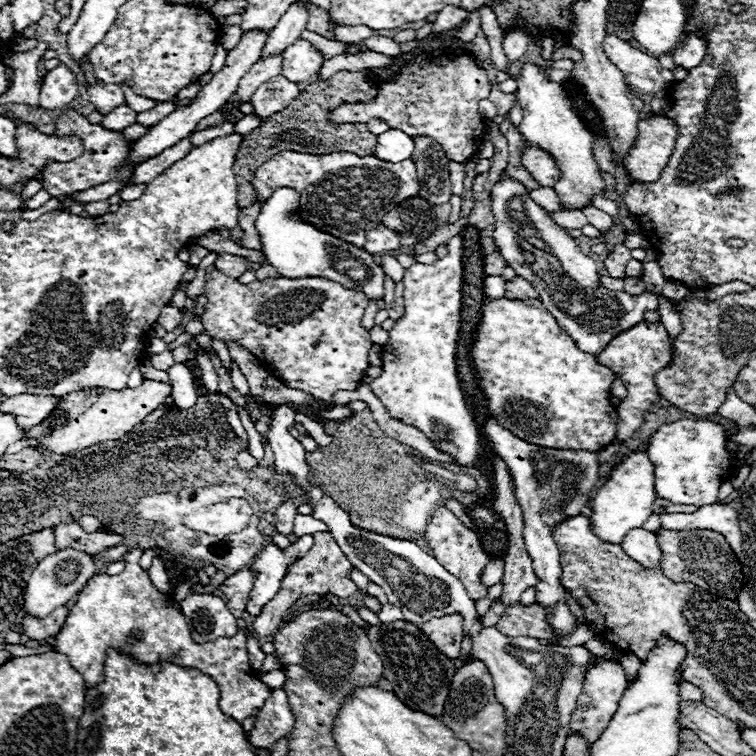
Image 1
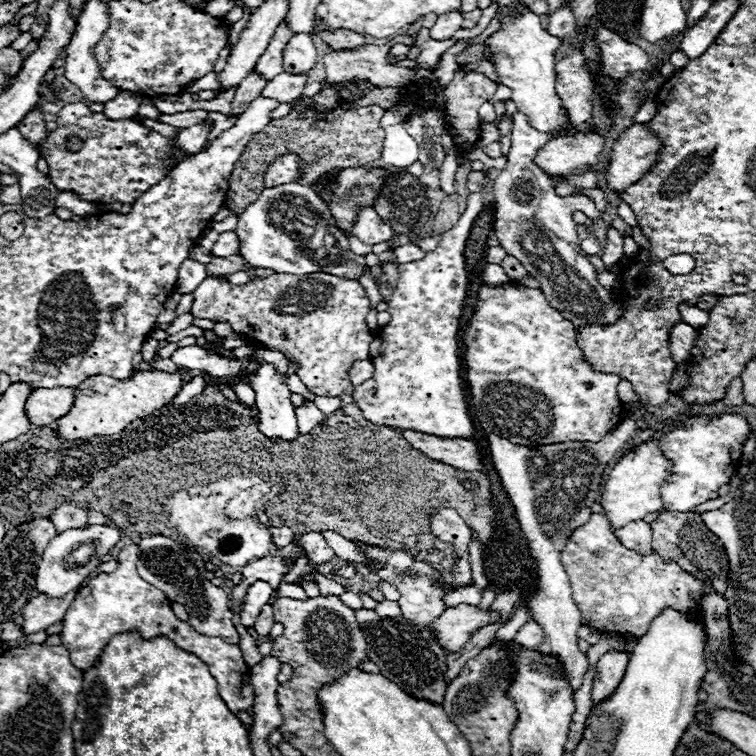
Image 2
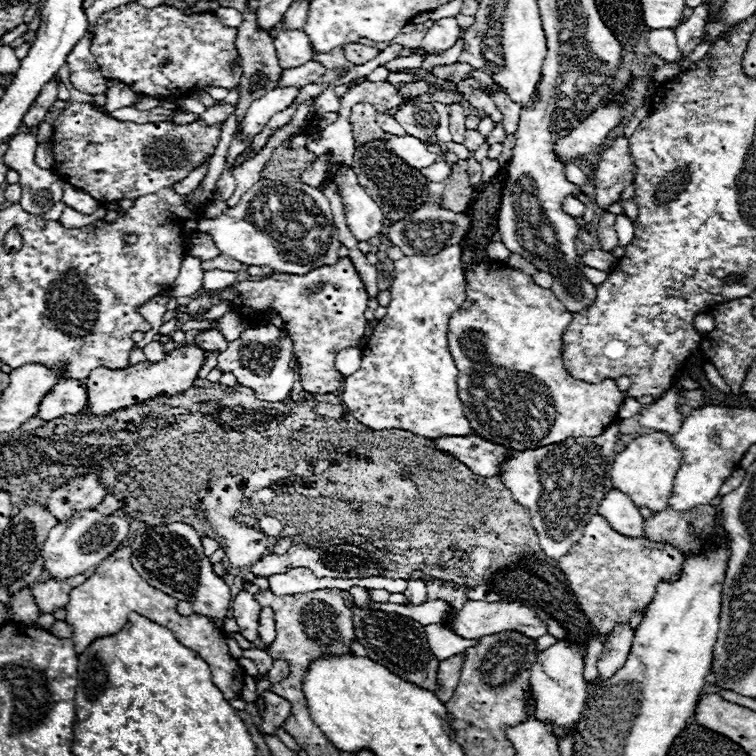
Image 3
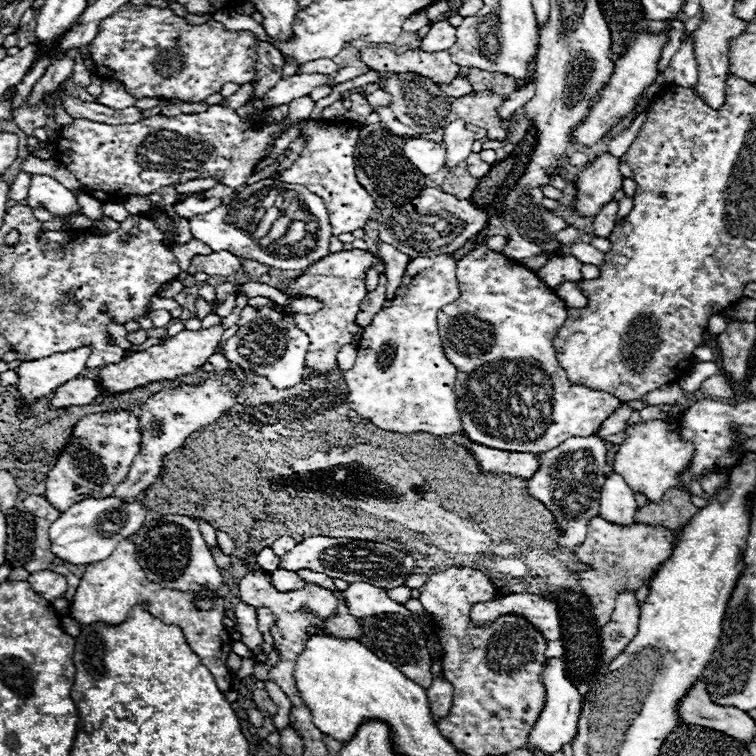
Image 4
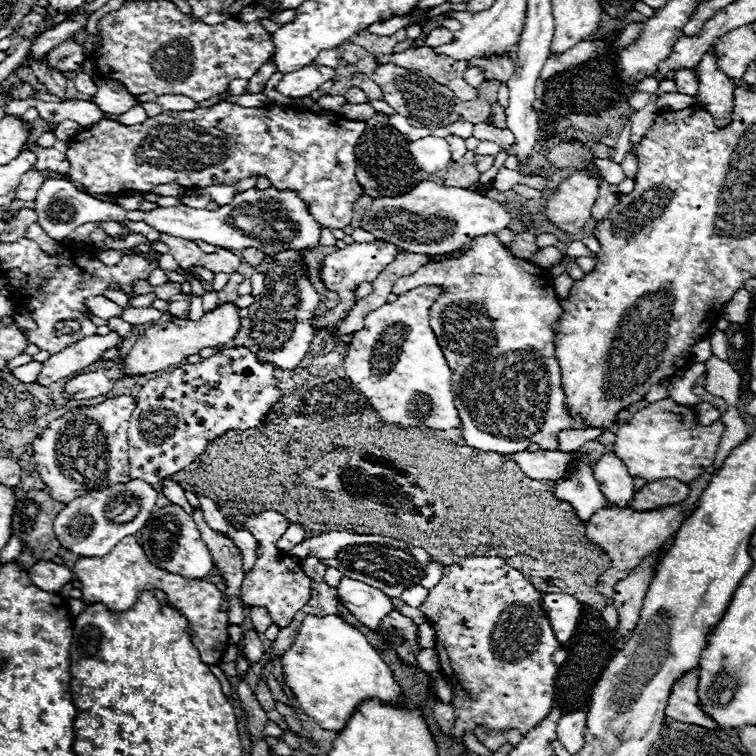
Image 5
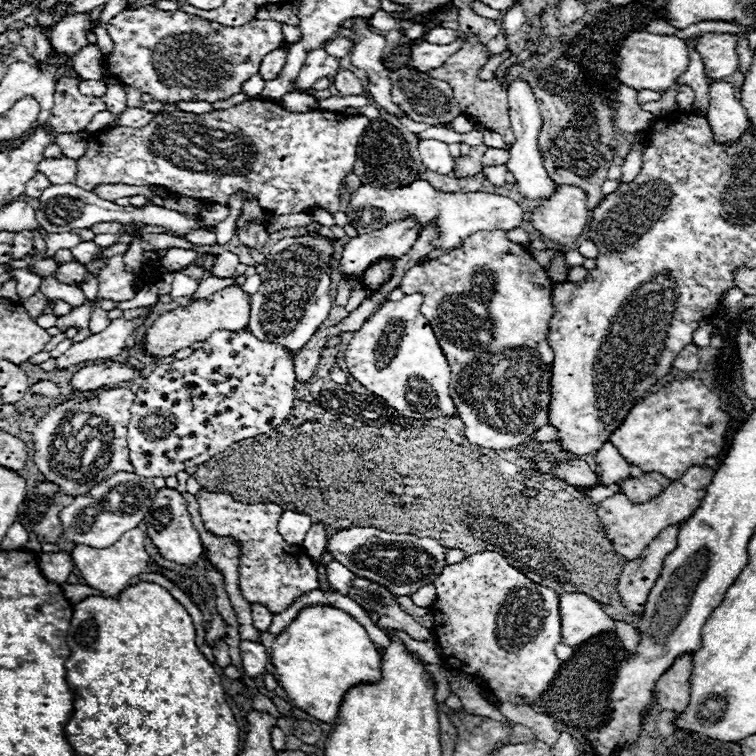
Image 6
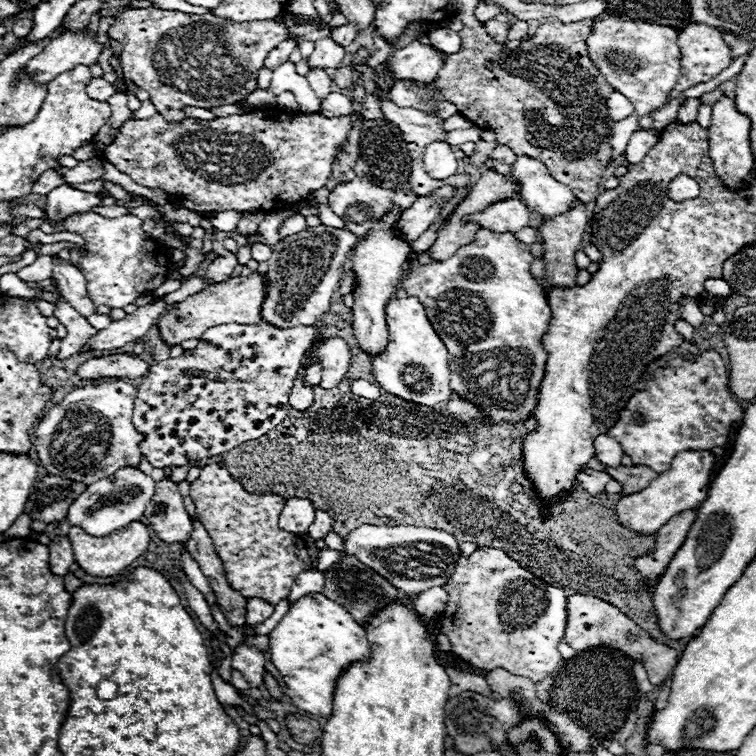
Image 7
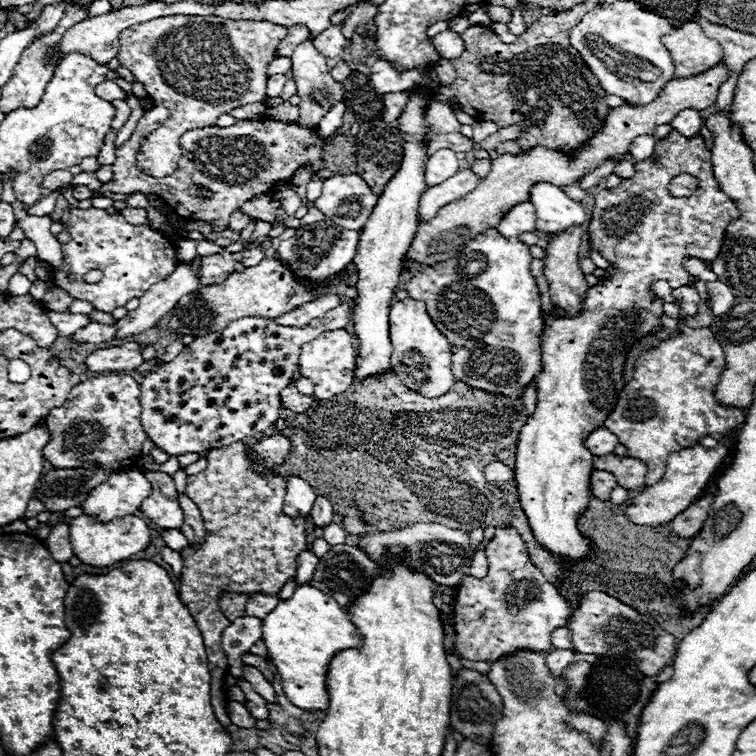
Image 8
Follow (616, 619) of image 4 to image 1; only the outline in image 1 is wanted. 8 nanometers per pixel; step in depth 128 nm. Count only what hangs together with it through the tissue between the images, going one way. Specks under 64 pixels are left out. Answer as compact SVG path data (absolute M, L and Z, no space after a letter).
M598 662L594 668L590 668L586 672L584 688L576 702L576 710L572 712L572 718L570 718L570 734L568 736L572 736L572 734L584 736L588 746L592 746L600 738L600 734L608 728L612 714L616 714L620 698L626 690L626 684L628 684L626 672L618 662Z

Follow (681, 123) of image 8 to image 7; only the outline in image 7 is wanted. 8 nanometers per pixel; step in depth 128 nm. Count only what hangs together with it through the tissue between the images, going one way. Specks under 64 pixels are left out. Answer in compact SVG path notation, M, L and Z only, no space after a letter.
M688 98L684 100L682 108L678 110L678 120L688 124L688 122L694 122L696 116L698 116L698 106L700 106L700 100L698 98Z

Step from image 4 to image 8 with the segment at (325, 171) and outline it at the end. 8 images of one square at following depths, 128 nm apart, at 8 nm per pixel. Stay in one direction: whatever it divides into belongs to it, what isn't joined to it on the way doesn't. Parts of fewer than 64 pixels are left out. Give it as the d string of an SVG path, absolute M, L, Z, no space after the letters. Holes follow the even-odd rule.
M162 106L146 112L132 136L116 148L114 184L112 192L124 194L158 194L172 212L186 220L204 220L212 226L228 226L228 218L234 210L240 210L244 202L260 194L270 194L278 184L290 184L294 174L310 166L314 174L322 170L322 152L332 136L320 136L318 126L306 128L298 122L280 122L280 120L238 120L234 126L206 126L186 132L186 144L182 142L182 158L178 168L164 178L152 178L142 174L136 168L136 156L148 134L152 134L162 120ZM200 184L212 190L210 198L200 198L190 194L190 188Z

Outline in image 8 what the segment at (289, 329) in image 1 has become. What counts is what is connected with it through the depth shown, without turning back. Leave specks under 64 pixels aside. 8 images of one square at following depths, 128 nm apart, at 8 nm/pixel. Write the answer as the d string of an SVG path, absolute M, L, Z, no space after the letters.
M460 170L458 174L454 174L446 182L436 184L436 186L428 186L422 192L422 198L418 204L418 220L430 222L442 206L466 196L478 182L480 182L480 178L472 170Z

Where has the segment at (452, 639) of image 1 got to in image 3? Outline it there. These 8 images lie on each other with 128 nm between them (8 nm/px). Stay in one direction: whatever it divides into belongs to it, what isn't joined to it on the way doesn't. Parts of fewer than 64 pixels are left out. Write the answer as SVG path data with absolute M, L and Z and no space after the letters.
M468 600L460 612L456 614L454 622L450 624L452 632L464 640L472 640L472 638L482 638L482 636L490 636L490 634L498 634L498 632L520 632L526 634L528 638L538 638L542 634L546 634L546 626L542 622L536 620L536 616L522 604L518 602L480 602L480 600Z

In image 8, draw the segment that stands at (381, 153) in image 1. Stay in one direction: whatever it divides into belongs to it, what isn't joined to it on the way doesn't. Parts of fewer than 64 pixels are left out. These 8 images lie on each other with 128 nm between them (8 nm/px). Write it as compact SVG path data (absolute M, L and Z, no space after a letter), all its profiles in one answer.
M448 148L434 152L424 166L424 178L428 186L436 186L448 180L456 172L458 172L458 158L456 158L456 152Z

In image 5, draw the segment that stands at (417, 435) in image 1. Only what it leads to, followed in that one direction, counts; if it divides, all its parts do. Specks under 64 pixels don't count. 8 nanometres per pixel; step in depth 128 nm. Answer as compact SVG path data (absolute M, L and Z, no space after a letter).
M536 450L536 452L516 452L506 454L504 460L512 460L520 466L520 470L532 480L558 480L568 476L566 466L570 462L570 454L558 450Z

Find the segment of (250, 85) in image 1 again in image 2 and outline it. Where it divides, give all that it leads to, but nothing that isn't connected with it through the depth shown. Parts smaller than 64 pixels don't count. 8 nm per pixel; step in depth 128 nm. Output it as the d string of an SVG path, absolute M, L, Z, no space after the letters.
M282 22L276 30L276 34L272 36L272 42L268 44L268 50L264 50L264 54L260 56L260 62L256 64L254 72L264 78L264 80L272 80L274 76L278 76L280 72L284 72L282 68L282 54L284 54L284 46L288 44L288 40L292 38L292 32L286 28L286 24Z

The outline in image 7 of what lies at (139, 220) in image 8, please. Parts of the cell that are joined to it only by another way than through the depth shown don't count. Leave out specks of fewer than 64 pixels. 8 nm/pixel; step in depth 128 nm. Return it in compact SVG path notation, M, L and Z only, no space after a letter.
M143 205L131 208L129 210L129 214L137 216L141 220L152 219L152 218L161 218L166 220L165 217L159 211L157 211L154 207L150 205Z

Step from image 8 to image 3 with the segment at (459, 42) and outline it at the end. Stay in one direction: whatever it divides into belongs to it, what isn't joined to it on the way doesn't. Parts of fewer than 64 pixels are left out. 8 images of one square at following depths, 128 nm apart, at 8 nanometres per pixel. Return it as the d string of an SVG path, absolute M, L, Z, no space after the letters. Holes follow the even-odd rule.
M454 16L436 20L434 26L428 28L428 32L422 40L422 48L424 50L448 50L450 46L454 46L460 32L462 32L462 28L458 26ZM412 54L412 56L404 56L404 58L394 58L394 60L390 60L388 64L386 64L386 68L388 70L392 70L392 72L396 72L396 68L410 68L410 70L420 70L421 63L424 58L418 58L418 54Z

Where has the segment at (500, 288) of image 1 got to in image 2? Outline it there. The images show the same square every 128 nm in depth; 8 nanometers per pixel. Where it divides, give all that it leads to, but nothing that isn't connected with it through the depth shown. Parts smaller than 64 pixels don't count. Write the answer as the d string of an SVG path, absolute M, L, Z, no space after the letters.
M484 266L484 270L482 270L482 282L484 284L488 284L488 286L492 286L492 288L498 288L498 286L502 286L502 284L508 284L510 282L510 278L506 276L506 272L502 270L502 266Z

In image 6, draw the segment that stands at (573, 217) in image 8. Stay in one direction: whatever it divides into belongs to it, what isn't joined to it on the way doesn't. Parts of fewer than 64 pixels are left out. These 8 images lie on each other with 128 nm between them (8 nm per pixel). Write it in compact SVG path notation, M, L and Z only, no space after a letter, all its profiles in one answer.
M516 78L512 80L512 86L508 88L508 106L510 106L510 126L514 130L514 146L510 150L510 160L508 160L508 170L514 174L516 178L516 186L518 190L534 200L534 198L548 198L554 194L556 190L556 184L554 180L546 174L544 170L544 164L542 164L542 152L538 148L538 134L540 134L540 126L542 126L542 116L540 116L540 108L538 108L538 102L536 102L536 96L532 92L532 86L522 80L522 78Z

